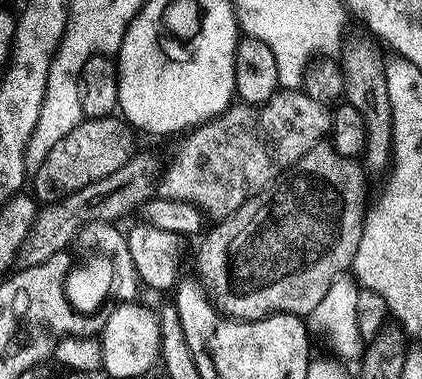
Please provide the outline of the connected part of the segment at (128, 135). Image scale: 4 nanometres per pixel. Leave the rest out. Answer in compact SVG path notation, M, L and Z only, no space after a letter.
M116 114L81 120L74 130L70 130L70 134L66 134L66 138L54 142L41 164L35 165L35 199L40 202L60 202L81 190L87 190L92 184L99 184L132 159L138 148L135 135L137 133L132 125Z

